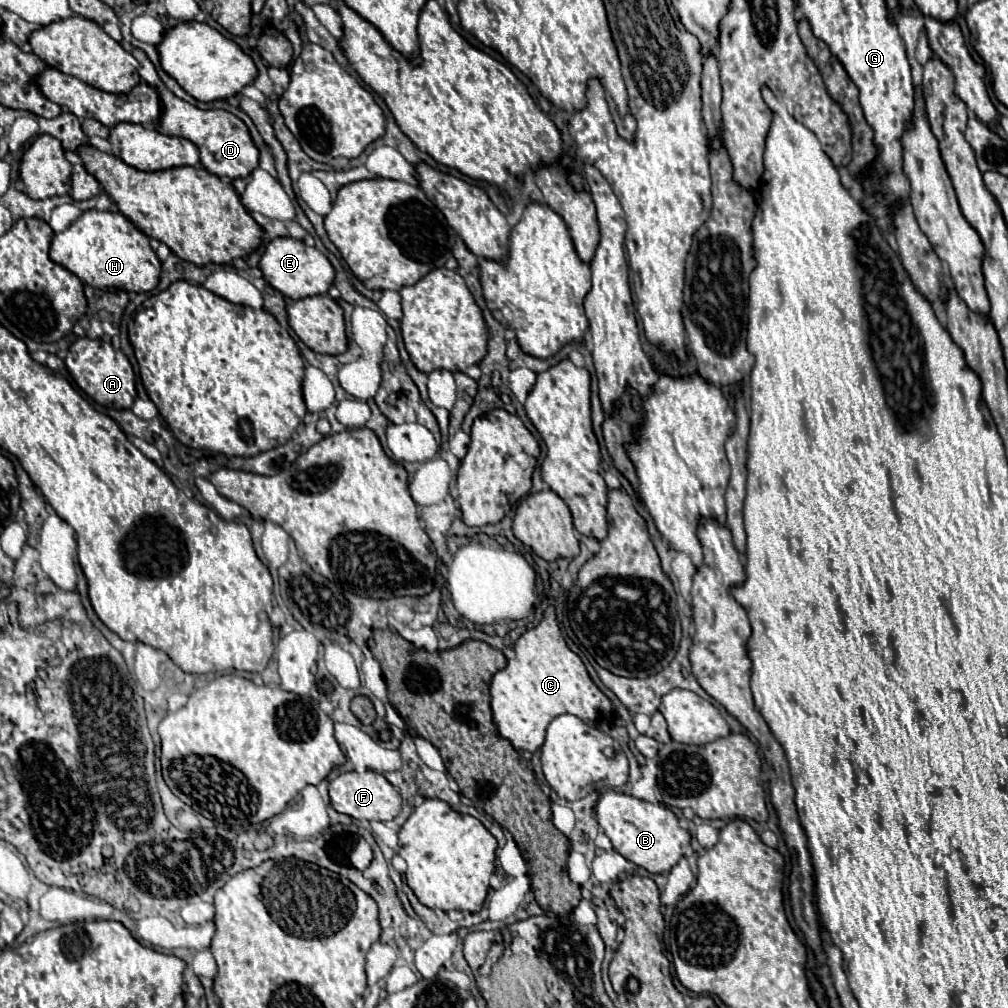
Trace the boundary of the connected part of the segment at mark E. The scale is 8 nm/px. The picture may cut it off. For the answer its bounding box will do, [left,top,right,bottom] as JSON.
[259,238,335,300]

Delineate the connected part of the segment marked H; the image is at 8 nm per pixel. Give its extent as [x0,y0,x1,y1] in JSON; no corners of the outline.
[49,210,161,292]

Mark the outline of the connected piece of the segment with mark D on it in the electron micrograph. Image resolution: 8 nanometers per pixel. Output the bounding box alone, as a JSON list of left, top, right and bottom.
[129,48,259,180]

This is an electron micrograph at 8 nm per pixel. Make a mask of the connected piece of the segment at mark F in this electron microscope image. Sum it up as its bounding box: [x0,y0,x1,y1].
[329,772,401,820]

